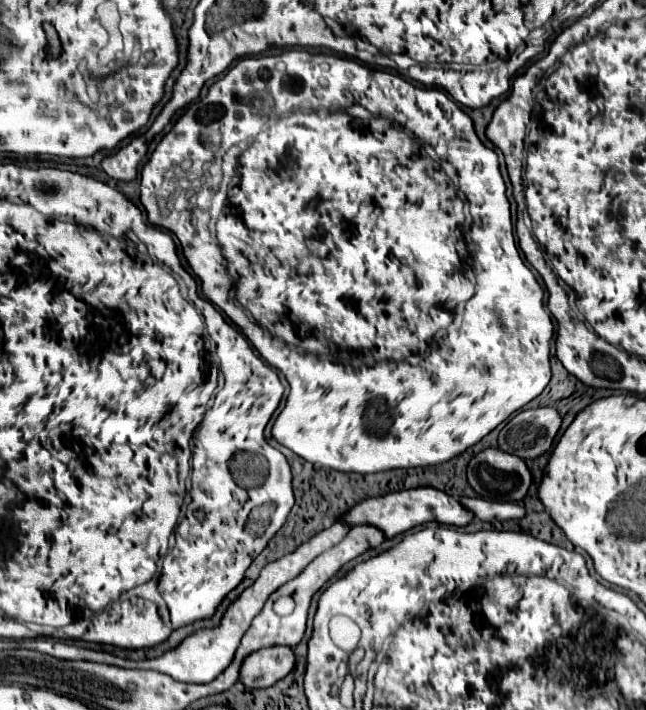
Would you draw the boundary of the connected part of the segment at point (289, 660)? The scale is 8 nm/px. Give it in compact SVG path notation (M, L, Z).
M273 645L249 655L241 667L241 681L247 687L271 687L295 667L293 647Z

